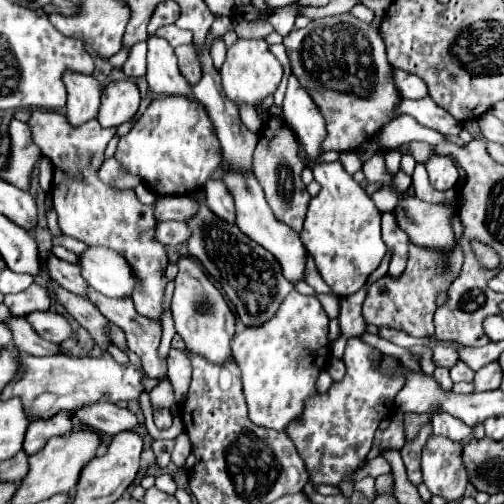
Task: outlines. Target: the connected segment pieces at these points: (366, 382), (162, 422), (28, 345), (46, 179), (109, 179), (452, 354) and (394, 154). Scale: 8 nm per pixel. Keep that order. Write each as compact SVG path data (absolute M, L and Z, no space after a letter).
M356 337L348 339L344 357L344 379L332 383L326 393L316 393L308 397L304 401L302 415L288 425L288 435L294 441L300 457L304 459L314 485L328 483L338 487L346 475L354 473L366 461L378 423L380 419L390 415L394 397L402 387L402 381L398 377L390 379L378 373L378 369L374 367L378 351L358 341Z
M162 409L162 411L154 411L154 423L158 429L168 429L172 425L172 413Z
M10 317L4 321L8 325L8 329L14 335L14 345L28 353L28 355L56 355L56 353L66 353L62 351L58 345L52 345L50 341L42 339L32 325L26 321L26 317Z
M48 157L40 159L40 187L44 191L52 189L52 161L48 161Z
M112 157L110 161L104 161L100 171L98 171L98 177L104 185L110 185L114 189L134 189L138 184L142 182L137 175L128 175L120 169L118 161Z
M434 347L432 349L432 361L434 365L442 365L442 367L452 367L458 361L458 355L454 349L450 347Z
M391 150L385 153L385 164L389 174L395 175L399 171L402 155L396 150Z

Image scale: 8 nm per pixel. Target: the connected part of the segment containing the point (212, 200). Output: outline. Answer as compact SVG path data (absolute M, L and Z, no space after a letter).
M208 179L204 183L204 193L206 193L206 205L224 221L234 223L234 201L228 189L222 185L220 179Z

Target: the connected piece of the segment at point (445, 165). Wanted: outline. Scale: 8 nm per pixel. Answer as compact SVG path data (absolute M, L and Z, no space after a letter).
M434 155L426 163L430 185L438 191L448 191L458 182L458 165L452 157Z

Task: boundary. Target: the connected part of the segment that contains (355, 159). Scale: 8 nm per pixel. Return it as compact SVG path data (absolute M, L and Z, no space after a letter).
M342 153L340 155L340 163L344 165L344 169L350 173L350 175L354 175L356 171L360 171L362 169L362 161L360 161L360 157L354 153Z

